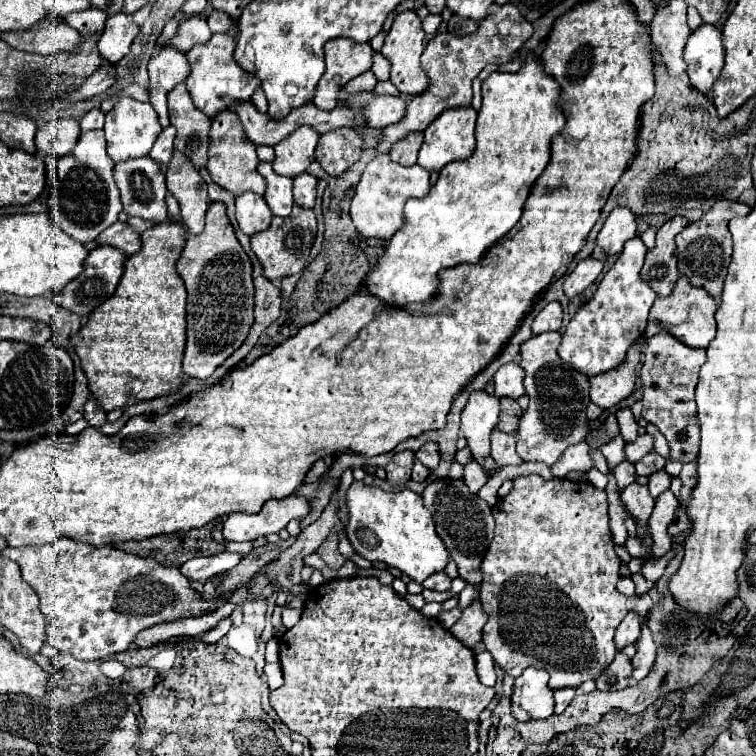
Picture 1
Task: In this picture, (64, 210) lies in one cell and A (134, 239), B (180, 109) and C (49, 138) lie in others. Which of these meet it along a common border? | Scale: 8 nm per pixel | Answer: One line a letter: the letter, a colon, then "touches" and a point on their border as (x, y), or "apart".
A: touches (106, 228)
B: apart
C: touches (72, 147)

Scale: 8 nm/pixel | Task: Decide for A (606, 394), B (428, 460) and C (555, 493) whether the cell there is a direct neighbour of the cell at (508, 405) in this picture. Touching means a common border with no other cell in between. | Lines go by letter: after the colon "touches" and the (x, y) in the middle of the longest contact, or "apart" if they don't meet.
A: apart
B: apart
C: apart

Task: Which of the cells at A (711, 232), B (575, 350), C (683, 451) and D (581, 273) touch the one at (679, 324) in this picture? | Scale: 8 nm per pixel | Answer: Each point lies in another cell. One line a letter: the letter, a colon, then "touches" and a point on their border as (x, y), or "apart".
A: touches (699, 286)
B: touches (648, 314)
C: touches (677, 338)
D: apart

